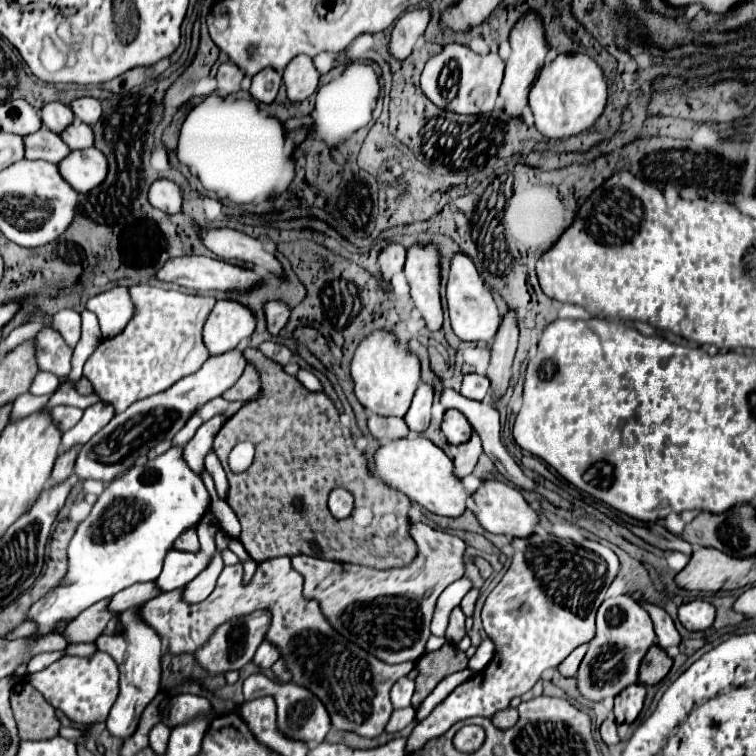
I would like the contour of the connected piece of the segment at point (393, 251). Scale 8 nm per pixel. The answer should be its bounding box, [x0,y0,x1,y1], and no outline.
[379,243,405,283]

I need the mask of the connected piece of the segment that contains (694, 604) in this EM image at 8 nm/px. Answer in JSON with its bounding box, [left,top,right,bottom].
[677,601,715,631]

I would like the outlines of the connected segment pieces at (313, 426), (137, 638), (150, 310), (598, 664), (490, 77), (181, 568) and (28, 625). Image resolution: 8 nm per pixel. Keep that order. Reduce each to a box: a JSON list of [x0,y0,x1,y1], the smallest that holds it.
[[213,349,417,569],[95,607,161,739],[83,285,215,413],[577,595,655,703],[421,45,505,115],[157,517,217,591],[5,621,36,640]]

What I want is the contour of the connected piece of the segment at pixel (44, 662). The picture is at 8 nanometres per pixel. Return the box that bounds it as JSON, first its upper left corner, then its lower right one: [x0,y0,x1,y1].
[29,653,63,673]

